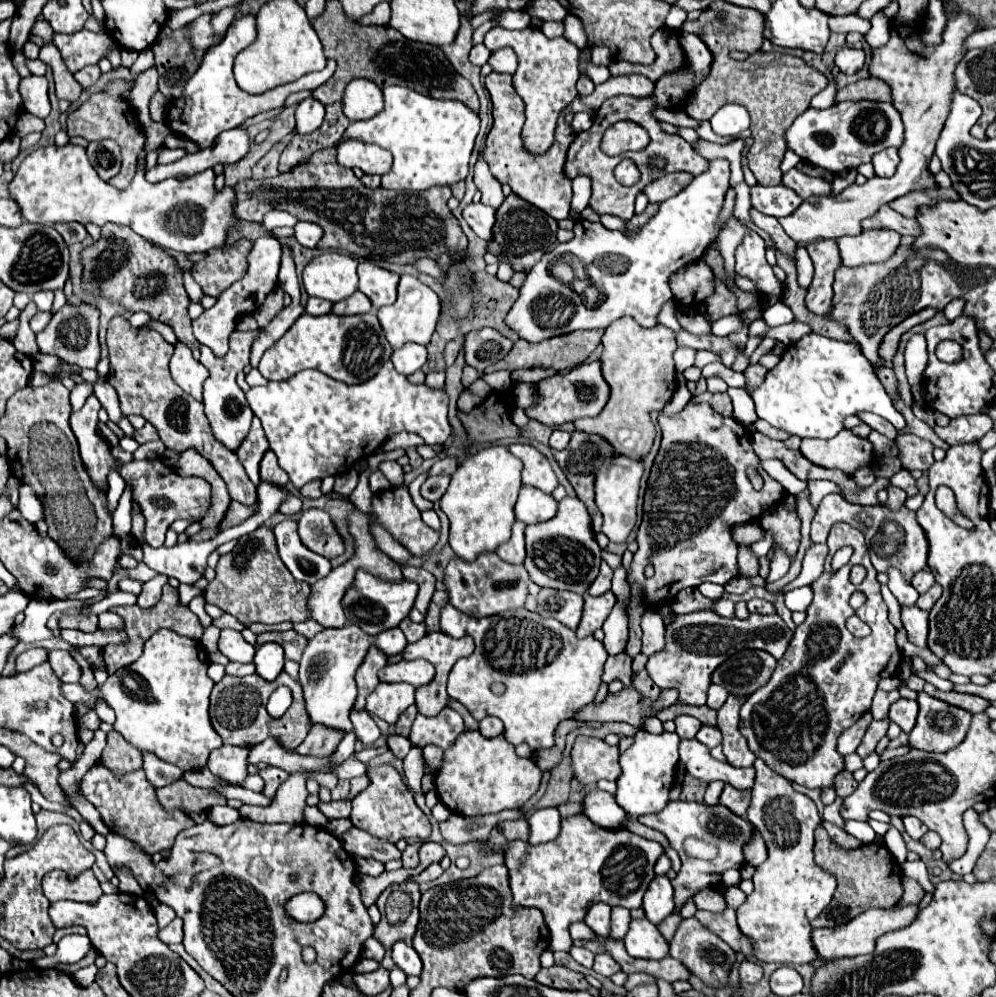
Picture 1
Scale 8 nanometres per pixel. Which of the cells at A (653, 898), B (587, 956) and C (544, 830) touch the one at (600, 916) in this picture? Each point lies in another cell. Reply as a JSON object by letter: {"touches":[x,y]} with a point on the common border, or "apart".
{"A":"apart","B":"apart","C":"apart"}

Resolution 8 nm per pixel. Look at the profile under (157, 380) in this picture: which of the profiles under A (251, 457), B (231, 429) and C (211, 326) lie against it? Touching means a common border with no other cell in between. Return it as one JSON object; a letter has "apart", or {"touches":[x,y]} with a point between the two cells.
{"A":{"touches":[245,471]},"B":{"touches":[211,430]},"C":"apart"}

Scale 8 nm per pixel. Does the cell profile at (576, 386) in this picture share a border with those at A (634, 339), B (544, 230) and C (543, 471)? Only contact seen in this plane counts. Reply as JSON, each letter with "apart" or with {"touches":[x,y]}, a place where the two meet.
{"A":{"touches":[607,398]},"B":"apart","C":"apart"}

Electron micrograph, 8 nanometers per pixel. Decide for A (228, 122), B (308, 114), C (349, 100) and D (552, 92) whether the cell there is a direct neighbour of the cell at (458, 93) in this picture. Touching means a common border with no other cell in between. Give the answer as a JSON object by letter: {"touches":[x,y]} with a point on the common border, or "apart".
{"A":{"touches":[331,76]},"B":{"touches":[319,100]},"C":{"touches":[357,78]},"D":"apart"}

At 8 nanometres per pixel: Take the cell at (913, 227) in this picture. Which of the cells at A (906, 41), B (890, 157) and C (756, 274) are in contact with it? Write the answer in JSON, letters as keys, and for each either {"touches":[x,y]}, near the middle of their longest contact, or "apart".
{"A":{"touches":[871,214]},"B":"apart","C":"apart"}

